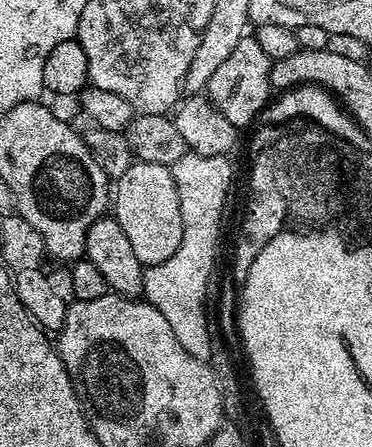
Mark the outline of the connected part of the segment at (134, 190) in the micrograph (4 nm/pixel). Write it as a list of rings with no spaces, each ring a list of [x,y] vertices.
[[[133,161],[130,169],[126,169],[126,173],[115,180],[114,218],[118,225],[122,225],[122,233],[126,233],[130,240],[130,249],[134,249],[138,261],[145,267],[156,267],[169,257],[174,257],[174,253],[178,253],[178,245],[182,245],[182,209],[178,205],[178,189],[174,185],[171,167]]]

